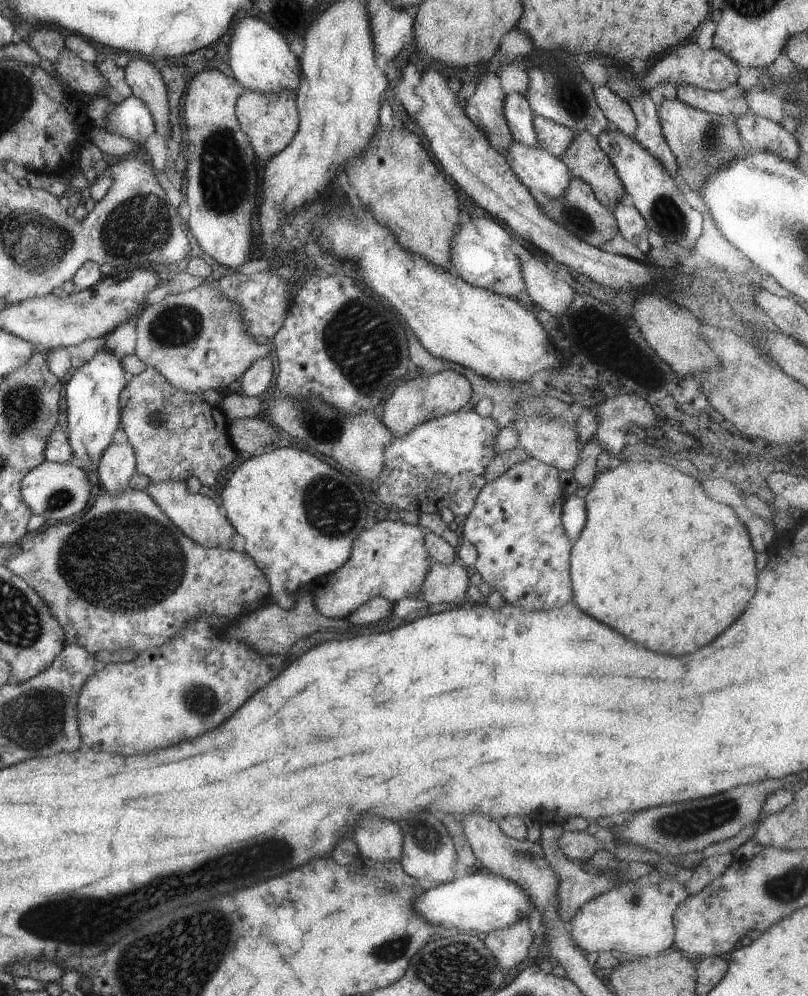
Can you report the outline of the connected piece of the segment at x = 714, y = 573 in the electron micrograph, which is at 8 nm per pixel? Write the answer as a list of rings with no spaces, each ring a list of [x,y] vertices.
[[[639,458],[637,461],[620,460],[615,468],[607,468],[597,473],[590,484],[589,492],[583,496],[585,502],[585,526],[581,529],[577,540],[573,540],[569,555],[569,576],[571,581],[572,602],[581,612],[591,614],[599,622],[611,626],[625,638],[645,644],[647,650],[653,652],[665,652],[665,654],[687,654],[699,646],[705,646],[711,642],[719,632],[723,632],[745,608],[747,600],[753,596],[753,584],[755,584],[755,552],[751,548],[746,527],[739,524],[737,516],[731,507],[724,503],[705,496],[700,484],[687,474],[677,471],[664,459]]]

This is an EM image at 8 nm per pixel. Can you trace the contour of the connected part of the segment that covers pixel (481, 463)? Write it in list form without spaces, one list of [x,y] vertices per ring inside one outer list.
[[[466,409],[417,424],[411,432],[401,438],[394,438],[391,444],[383,448],[383,468],[371,482],[372,490],[383,504],[389,504],[396,510],[435,513],[443,507],[449,508],[454,516],[467,516],[473,508],[475,497],[485,484],[485,466],[499,454],[493,446],[497,432],[499,428],[491,416],[479,416]]]

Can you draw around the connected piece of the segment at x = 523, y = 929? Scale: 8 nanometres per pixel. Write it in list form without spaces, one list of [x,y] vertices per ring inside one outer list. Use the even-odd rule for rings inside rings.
[[[521,918],[479,938],[504,976],[528,955],[527,948],[532,944],[534,935],[529,927],[527,919]]]

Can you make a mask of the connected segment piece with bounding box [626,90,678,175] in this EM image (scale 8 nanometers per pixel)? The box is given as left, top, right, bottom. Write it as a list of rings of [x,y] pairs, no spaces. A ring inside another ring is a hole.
[[[642,90],[639,96],[627,98],[626,102],[637,122],[632,138],[641,148],[645,148],[651,156],[654,156],[670,175],[674,175],[678,168],[675,156],[663,138],[657,118],[658,107],[651,100],[648,91]]]

